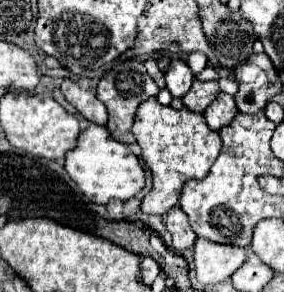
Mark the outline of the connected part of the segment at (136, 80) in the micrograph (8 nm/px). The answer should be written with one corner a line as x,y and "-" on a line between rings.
108,72
96,86
98,98
108,108
108,130
114,138
124,140
132,130
136,108
150,96
158,96
160,88
146,72

